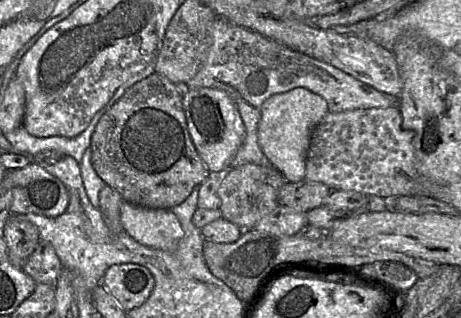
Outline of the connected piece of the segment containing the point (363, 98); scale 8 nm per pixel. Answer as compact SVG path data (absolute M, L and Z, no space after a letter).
M215 18L212 36L214 45L206 67L187 83L188 87L225 91L235 103L246 131L257 130L261 119L260 109L267 99L295 88L305 88L324 98L331 113L397 105L397 97L380 92L328 63L285 47L224 18Z

